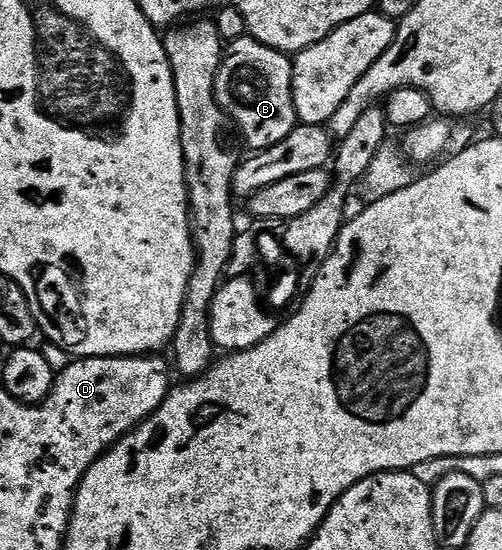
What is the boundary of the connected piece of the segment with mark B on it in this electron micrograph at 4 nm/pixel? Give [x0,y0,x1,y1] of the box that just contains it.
[215,36,299,150]

